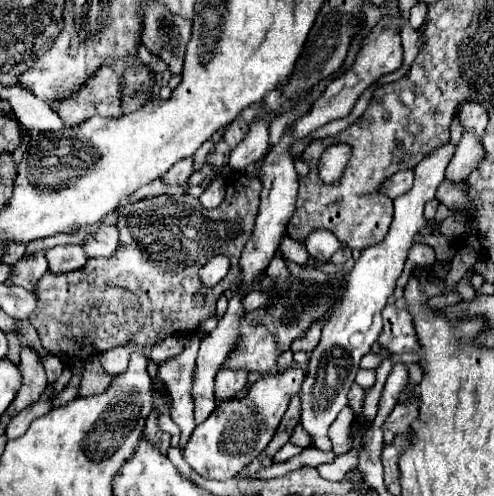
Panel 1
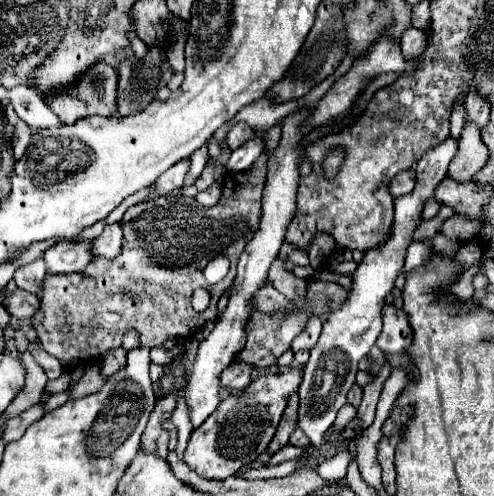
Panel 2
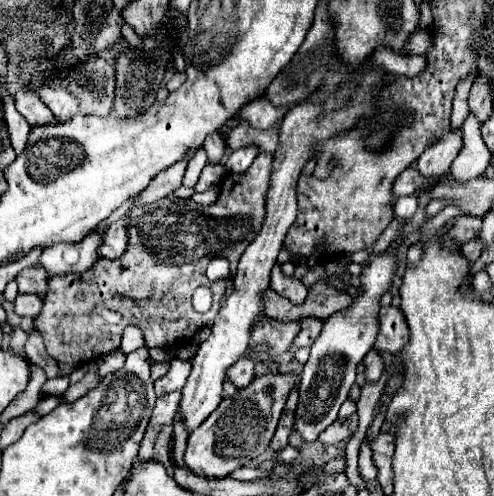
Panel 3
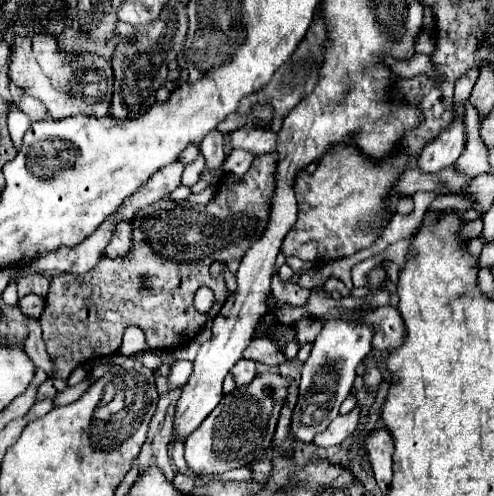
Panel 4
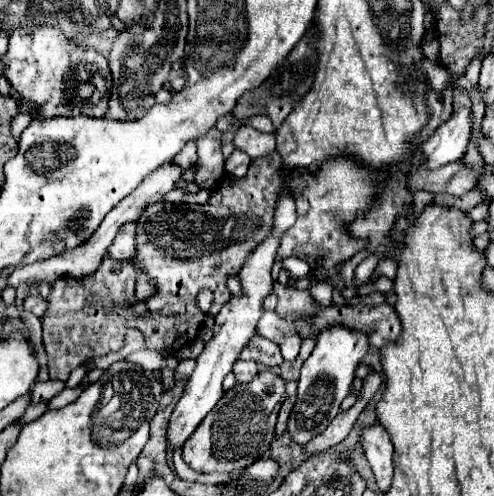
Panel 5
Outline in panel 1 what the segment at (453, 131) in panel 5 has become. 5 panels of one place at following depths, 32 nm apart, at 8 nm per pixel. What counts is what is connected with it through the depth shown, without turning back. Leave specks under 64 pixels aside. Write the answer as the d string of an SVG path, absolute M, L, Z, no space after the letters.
M448 140L444 146L436 148L434 152L430 152L416 164L414 188L412 192L398 196L394 200L394 220L386 238L380 244L362 250L362 256L356 260L354 270L346 276L348 284L346 284L344 300L340 302L336 310L330 312L328 320L324 322L322 338L318 346L312 350L312 356L306 368L306 378L300 390L300 400L302 400L300 424L312 436L314 440L312 444L320 450L332 450L328 428L336 420L338 412L348 404L346 394L356 378L356 374L352 374L352 368L358 368L360 358L370 352L372 344L380 336L382 308L386 306L388 296L392 296L396 288L396 280L404 270L404 262L406 262L410 246L414 244L416 232L428 224L428 220L422 216L424 204L434 198L436 188L444 180L446 166L450 158L454 156L454 150L456 146Z

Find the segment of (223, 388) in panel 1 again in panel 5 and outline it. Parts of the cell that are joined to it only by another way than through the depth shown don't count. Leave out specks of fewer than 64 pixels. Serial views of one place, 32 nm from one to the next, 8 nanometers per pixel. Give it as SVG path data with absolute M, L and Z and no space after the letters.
M238 360L238 362L234 364L234 370L232 370L232 372L236 374L236 380L238 380L238 382L250 382L250 380L258 374L258 366L256 366L256 362Z

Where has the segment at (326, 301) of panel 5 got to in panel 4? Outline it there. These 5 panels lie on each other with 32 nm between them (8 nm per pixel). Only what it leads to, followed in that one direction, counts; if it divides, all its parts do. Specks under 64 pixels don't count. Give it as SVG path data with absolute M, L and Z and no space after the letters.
M331 276L321 287L325 294L330 294L333 291L339 291L343 297L351 295L351 292L345 284L337 277Z

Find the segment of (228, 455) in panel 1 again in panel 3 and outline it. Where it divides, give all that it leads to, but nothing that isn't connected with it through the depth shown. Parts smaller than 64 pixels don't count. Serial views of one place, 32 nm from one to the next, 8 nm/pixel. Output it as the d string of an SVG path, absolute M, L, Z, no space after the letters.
M262 374L234 396L226 396L218 408L188 436L186 466L204 478L224 478L228 472L260 456L274 436L278 418L284 410L288 392L296 388L292 374Z

